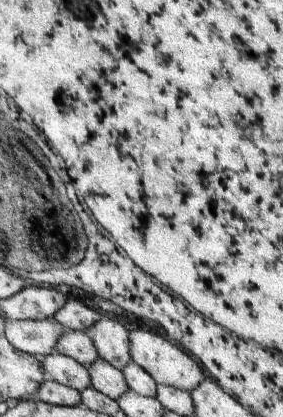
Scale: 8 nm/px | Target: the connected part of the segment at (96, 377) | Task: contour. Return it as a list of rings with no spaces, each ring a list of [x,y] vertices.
[[[104,359],[93,361],[93,365],[87,367],[89,375],[91,375],[91,386],[97,388],[105,395],[111,397],[115,401],[129,391],[129,385],[123,377],[123,373],[109,365]]]

